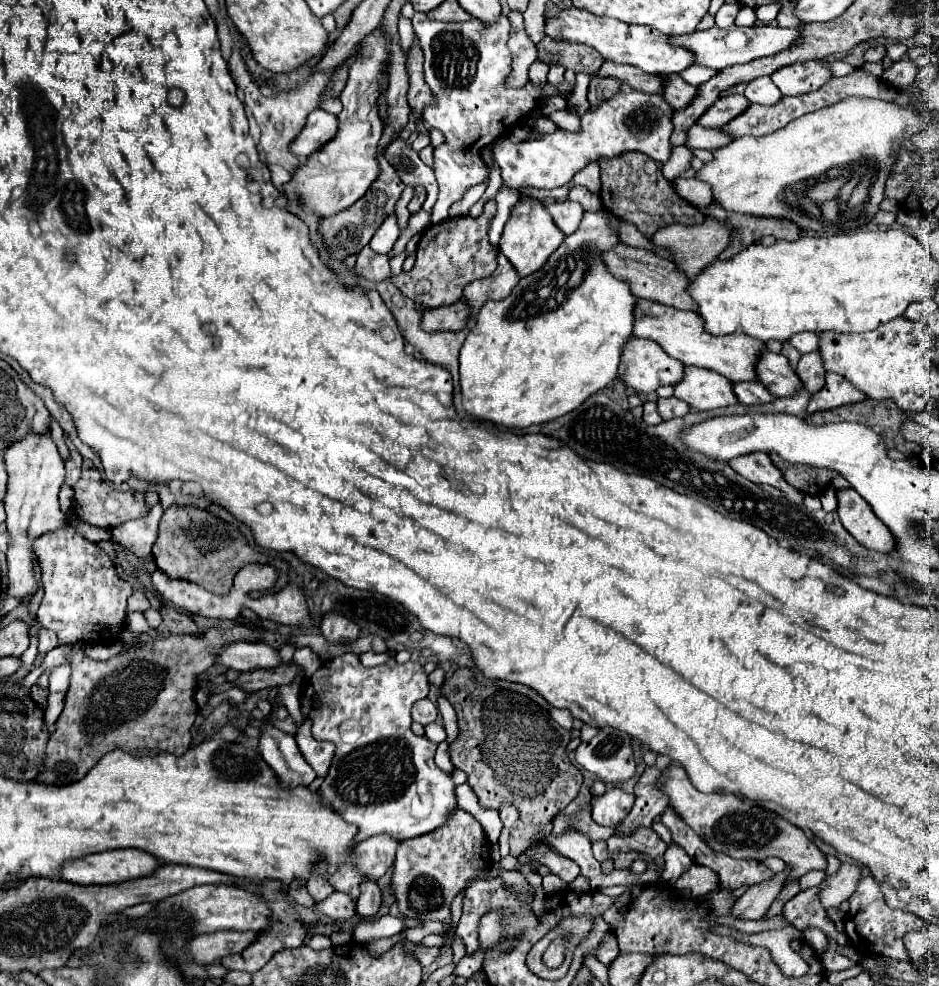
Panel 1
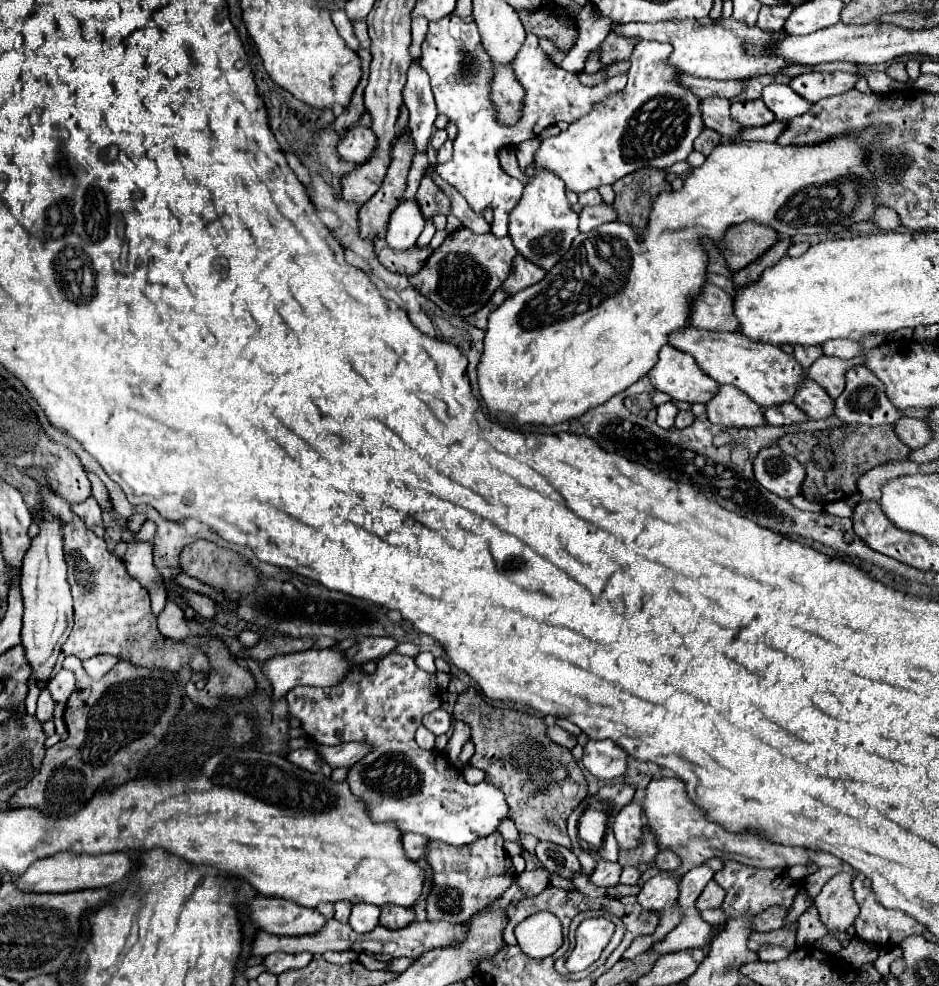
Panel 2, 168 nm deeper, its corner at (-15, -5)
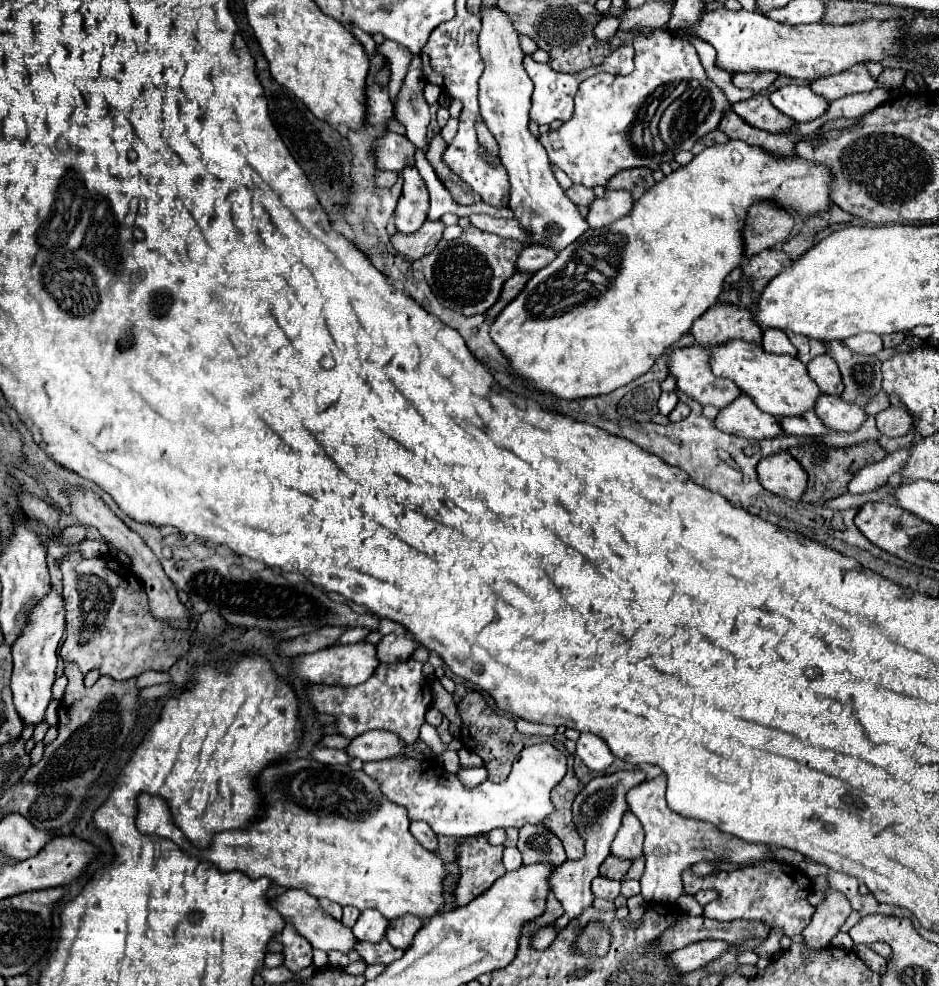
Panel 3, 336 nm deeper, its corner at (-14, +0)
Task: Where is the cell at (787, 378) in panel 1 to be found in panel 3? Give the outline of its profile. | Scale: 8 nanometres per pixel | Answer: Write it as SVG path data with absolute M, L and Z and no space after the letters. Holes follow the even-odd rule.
M819 394L819 398L815 400L815 414L821 418L825 426L841 432L857 430L867 416L863 408L847 404L839 396L829 396L829 394Z

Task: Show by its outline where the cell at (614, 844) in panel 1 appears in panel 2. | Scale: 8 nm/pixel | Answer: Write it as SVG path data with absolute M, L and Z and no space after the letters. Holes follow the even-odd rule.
M660 851L656 855L656 867L658 869L676 869L680 863L680 859L676 859L676 855L672 855L672 851Z

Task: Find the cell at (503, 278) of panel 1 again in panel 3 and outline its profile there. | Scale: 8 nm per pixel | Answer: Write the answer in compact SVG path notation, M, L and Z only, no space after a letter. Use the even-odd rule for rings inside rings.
M537 244L525 246L523 252L519 254L519 260L517 260L517 272L533 274L533 272L541 270L543 266L547 266L549 262L553 262L555 256L557 256L557 252L551 248L537 246Z

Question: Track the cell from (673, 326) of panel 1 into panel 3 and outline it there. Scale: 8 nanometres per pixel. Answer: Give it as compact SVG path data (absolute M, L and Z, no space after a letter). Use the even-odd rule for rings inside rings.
M731 340L723 342L723 346L703 346L709 350L709 366L715 376L723 376L733 380L745 394L753 398L753 402L767 414L779 416L799 416L813 408L815 398L819 396L819 386L809 378L805 364L795 356L783 354L767 354L761 344Z

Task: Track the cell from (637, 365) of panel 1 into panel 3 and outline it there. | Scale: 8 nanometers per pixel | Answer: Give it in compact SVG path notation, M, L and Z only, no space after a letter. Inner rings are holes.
M685 346L685 348L675 348L671 350L671 354L667 356L667 368L669 368L669 376L673 376L677 380L677 390L685 392L689 398L697 400L701 406L711 404L715 408L727 406L729 402L733 402L741 390L735 386L735 382L731 382L729 378L717 378L711 368L709 368L709 354L707 350L699 348L699 346Z

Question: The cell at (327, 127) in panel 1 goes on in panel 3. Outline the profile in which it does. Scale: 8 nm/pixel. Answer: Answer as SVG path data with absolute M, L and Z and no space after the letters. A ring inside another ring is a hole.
M385 132L381 138L375 140L375 166L377 170L393 170L399 172L405 164L413 164L415 146L401 134Z

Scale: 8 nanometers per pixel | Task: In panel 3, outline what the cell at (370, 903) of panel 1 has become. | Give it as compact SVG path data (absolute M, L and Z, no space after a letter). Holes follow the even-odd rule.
M405 914L403 918L395 918L395 920L389 920L389 928L387 928L387 940L395 946L395 948L401 948L405 950L415 932L423 926L423 920L421 918L415 918L413 914Z

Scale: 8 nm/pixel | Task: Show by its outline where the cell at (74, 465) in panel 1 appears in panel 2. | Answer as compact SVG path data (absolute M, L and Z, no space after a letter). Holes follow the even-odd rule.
M90 497L90 499L84 501L84 503L72 505L72 513L74 513L76 517L80 517L80 519L86 523L86 527L88 527L92 533L96 533L96 537L102 537L102 535L104 535L102 511L100 511L100 507L98 507L98 503L96 503L94 497Z

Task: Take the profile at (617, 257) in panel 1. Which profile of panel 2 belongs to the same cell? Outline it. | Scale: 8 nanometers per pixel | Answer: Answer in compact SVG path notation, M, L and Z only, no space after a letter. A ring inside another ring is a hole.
M706 285L692 303L690 325L706 331L740 331L734 315L734 297L716 285Z

